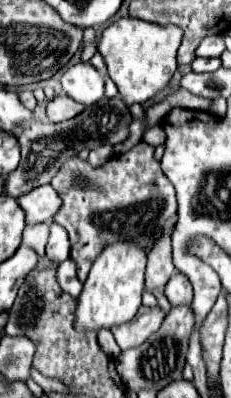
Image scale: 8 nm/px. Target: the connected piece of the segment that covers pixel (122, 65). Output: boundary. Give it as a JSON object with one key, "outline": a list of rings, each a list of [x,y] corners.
{"outline":[[[119,18],[107,26],[99,40],[99,54],[103,56],[111,80],[117,84],[125,104],[143,104],[163,92],[177,70],[177,48],[183,32],[177,26],[159,26],[139,18]]]}

